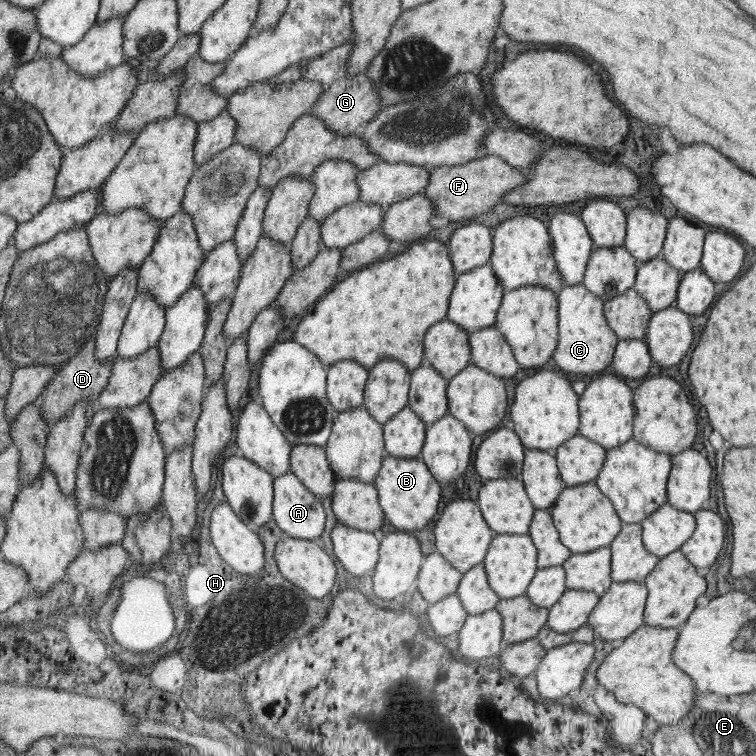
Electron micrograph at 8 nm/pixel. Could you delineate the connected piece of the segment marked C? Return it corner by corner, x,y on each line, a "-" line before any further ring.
582,283
563,287
558,293
560,298
561,338
554,352
554,362
562,372
568,374
596,374
611,366
617,348
618,338
610,329
605,317
605,300
596,297

